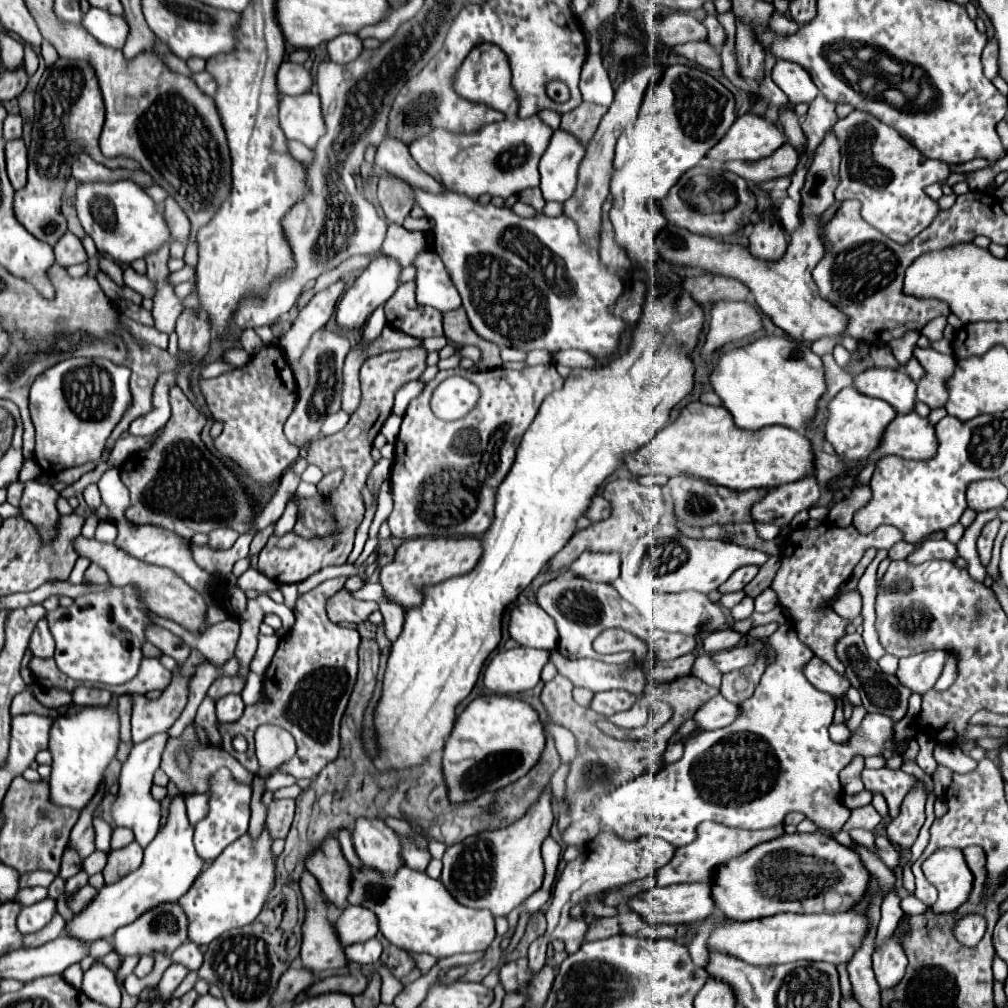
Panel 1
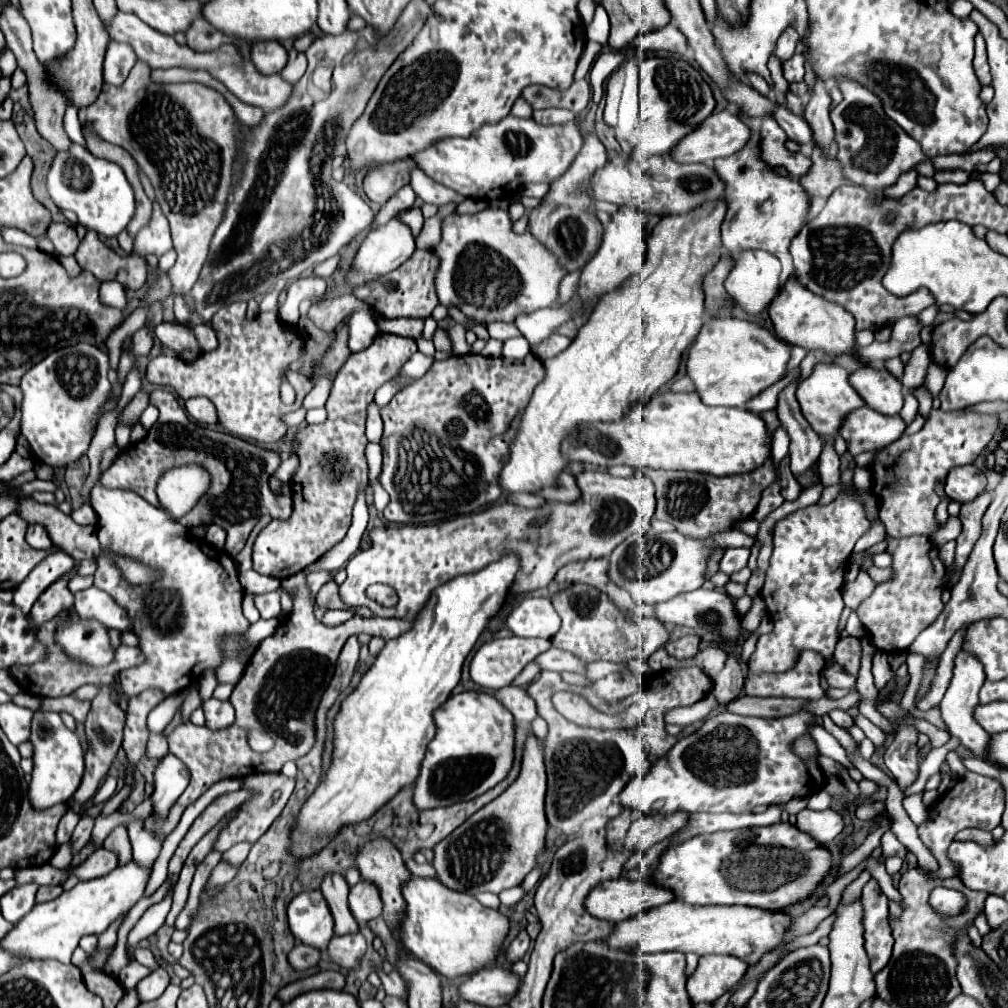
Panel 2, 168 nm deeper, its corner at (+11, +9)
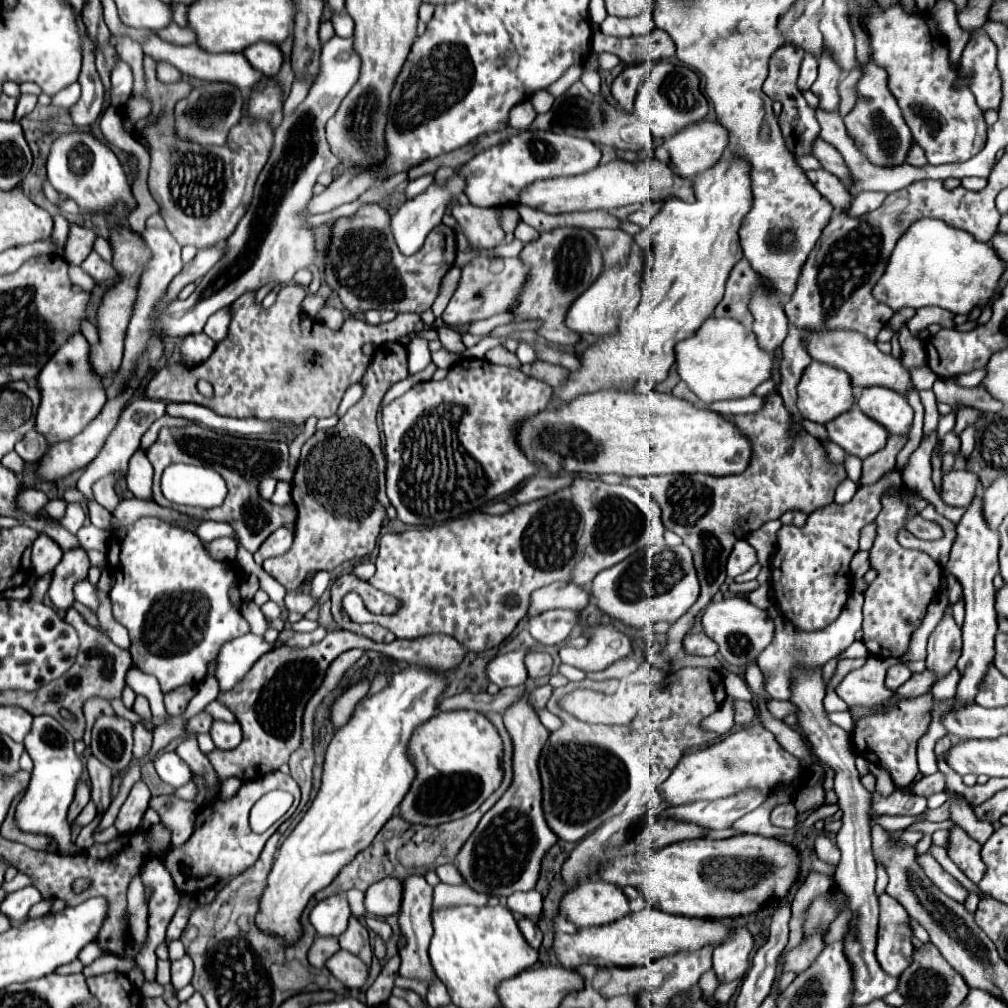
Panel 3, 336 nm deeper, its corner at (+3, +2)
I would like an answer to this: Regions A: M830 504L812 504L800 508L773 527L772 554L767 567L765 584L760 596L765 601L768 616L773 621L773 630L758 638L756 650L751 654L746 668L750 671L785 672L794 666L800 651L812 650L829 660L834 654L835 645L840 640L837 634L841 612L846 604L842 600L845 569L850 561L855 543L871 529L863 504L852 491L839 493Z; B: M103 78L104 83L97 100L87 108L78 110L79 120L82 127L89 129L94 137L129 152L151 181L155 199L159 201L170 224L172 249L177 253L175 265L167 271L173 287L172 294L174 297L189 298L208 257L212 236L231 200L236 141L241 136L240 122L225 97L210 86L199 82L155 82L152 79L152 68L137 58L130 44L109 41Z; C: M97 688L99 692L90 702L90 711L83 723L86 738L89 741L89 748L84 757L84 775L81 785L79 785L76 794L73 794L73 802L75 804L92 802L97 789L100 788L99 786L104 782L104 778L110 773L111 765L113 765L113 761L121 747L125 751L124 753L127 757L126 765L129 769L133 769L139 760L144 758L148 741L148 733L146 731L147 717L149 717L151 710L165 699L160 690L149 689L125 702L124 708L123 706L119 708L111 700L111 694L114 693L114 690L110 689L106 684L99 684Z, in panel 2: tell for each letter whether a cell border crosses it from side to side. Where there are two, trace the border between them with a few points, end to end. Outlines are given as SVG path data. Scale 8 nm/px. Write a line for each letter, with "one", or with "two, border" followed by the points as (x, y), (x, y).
A: one
B: two, border (138, 59), (121, 83), (118, 85), (108, 82), (104, 83)
C: two, border (124, 707), (125, 720), (121, 740), (122, 746)

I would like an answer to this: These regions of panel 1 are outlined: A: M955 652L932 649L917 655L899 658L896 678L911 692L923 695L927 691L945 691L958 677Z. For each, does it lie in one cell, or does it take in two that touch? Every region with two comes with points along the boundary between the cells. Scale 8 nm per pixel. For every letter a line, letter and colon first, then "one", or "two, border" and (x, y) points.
A: two, border (949, 653), (941, 668), (941, 672), (931, 687), (933, 689)

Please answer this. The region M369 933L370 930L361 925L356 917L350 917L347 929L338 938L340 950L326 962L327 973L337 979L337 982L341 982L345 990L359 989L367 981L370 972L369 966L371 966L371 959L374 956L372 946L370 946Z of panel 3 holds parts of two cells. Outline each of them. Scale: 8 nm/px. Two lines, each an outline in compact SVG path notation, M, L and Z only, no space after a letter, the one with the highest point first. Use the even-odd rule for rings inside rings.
M354 916L350 917L348 927L338 938L340 949L352 953L365 965L371 966L371 959L374 956L370 946L370 930L359 923Z
M343 949L327 960L325 969L337 982L341 982L345 990L363 987L370 972L370 967L359 960L359 957Z

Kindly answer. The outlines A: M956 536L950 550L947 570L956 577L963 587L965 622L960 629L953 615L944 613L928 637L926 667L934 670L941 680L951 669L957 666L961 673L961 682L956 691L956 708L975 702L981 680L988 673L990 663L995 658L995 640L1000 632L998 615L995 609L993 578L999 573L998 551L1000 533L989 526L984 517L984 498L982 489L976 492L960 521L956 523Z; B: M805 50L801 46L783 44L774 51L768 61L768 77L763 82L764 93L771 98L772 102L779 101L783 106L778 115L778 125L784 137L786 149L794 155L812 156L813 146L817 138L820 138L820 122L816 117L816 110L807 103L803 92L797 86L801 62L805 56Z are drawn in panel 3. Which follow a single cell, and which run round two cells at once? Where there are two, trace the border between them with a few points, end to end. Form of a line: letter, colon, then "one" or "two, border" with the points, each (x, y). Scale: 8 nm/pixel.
A: two, border (962, 628), (961, 649), (956, 665)
B: one

